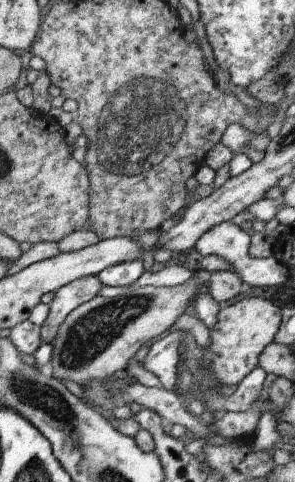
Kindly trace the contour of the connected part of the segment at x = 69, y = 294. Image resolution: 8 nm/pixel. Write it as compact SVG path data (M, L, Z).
M87 275L76 278L54 291L53 300L48 304L48 314L40 326L40 344L43 341L51 343L56 337L56 328L59 326L59 323L63 322L63 319L67 314L69 314L69 312L71 312L76 306L96 297L99 290L101 290L101 285L102 284L100 283L97 275Z

